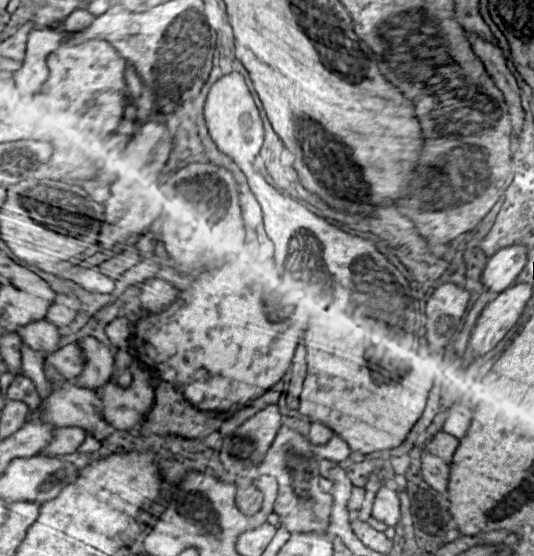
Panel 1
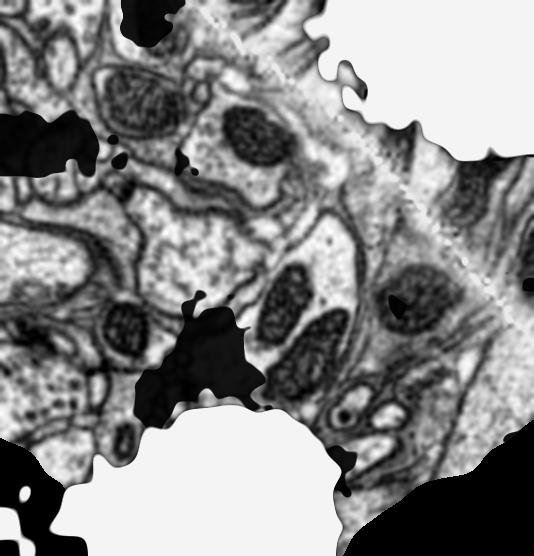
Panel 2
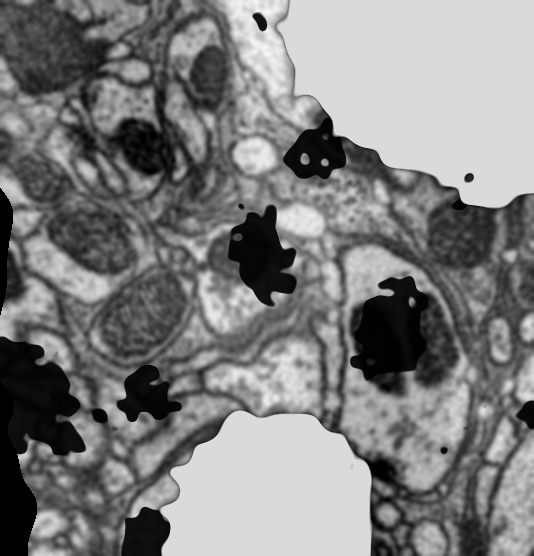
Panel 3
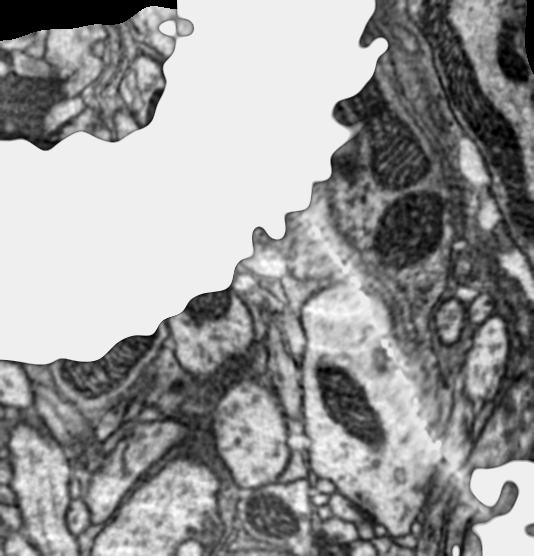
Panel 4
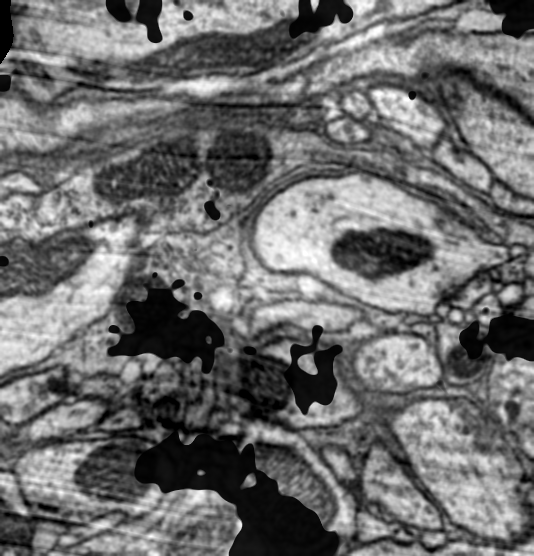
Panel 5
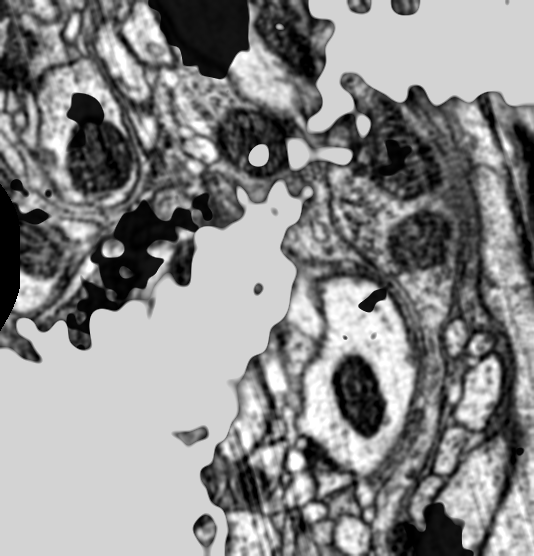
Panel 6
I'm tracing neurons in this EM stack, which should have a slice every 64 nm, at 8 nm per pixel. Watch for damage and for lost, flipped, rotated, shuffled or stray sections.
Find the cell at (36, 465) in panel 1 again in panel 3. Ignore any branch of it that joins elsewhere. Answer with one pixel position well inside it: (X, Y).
(45, 525)

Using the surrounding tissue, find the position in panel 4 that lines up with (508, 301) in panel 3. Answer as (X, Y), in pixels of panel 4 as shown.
(461, 284)

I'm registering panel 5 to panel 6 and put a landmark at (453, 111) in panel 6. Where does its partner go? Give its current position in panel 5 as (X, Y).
(125, 127)

